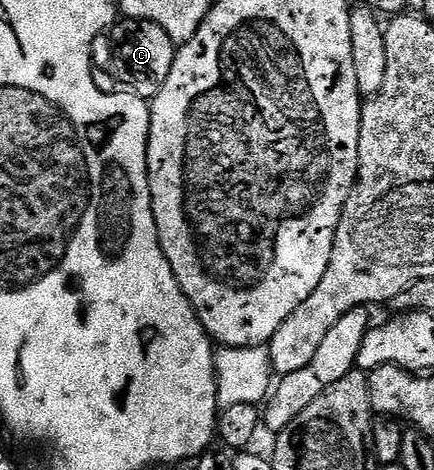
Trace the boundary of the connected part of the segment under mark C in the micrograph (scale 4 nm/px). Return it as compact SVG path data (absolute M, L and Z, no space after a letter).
M134 17L118 20L108 30L109 45L113 48L113 65L117 68L117 77L128 92L142 98L152 99L167 83L171 67L175 63L178 46L173 44L171 35L159 27L159 23L140 21Z

